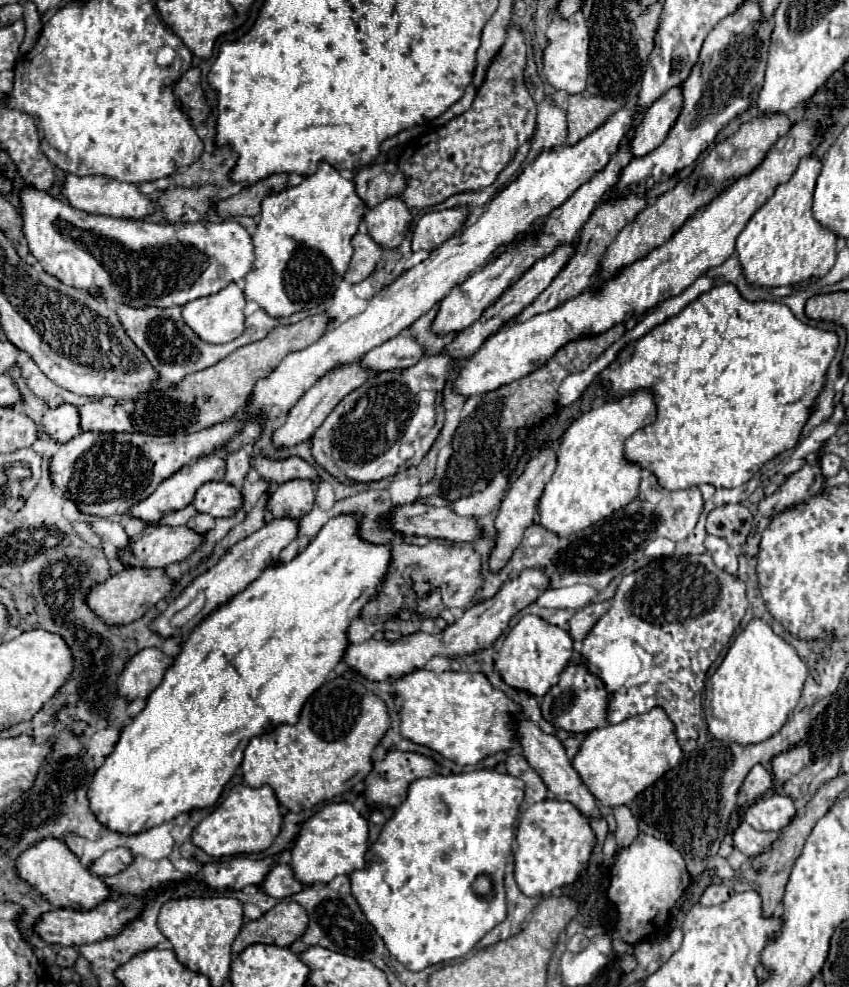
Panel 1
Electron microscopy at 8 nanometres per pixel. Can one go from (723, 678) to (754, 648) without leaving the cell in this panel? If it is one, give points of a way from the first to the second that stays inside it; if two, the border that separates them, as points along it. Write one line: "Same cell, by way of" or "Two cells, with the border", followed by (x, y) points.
Same cell, by way of (727, 684), (731, 673), (744, 648)

